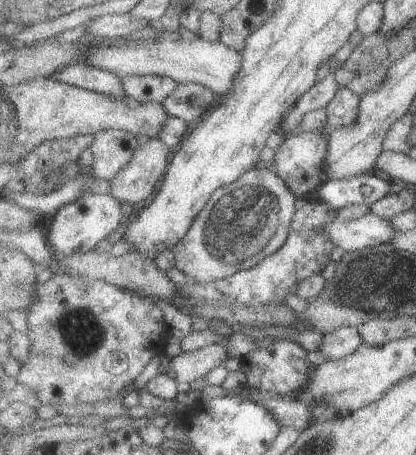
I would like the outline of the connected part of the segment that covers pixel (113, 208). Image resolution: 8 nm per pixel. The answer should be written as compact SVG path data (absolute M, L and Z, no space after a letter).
M85 193L81 197L65 204L50 219L50 243L59 253L73 255L73 253L89 253L95 250L100 241L107 239L111 233L115 233L121 223L125 221L123 216L123 203L110 193L90 194Z

